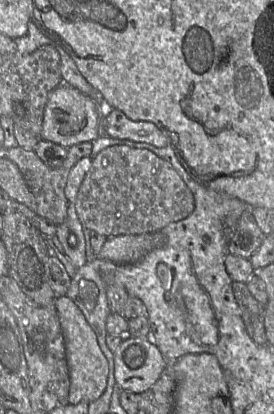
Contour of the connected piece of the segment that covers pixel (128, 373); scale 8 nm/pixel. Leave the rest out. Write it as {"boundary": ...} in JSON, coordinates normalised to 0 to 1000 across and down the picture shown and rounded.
{"boundary":[[[460,809],[412,857],[427,930],[482,949],[547,940],[613,877],[547,816]]]}

